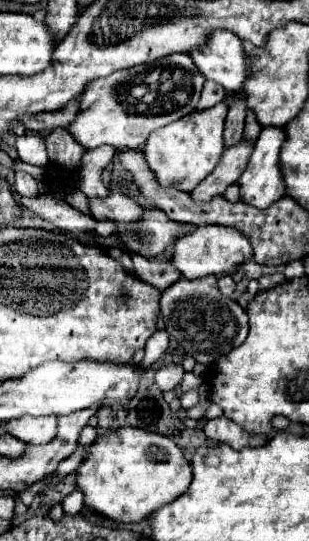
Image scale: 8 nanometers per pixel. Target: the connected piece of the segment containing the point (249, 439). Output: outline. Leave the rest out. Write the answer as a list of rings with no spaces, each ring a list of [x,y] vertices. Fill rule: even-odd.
[[[219,416],[215,420],[209,420],[205,424],[205,430],[209,440],[215,440],[215,442],[225,442],[229,444],[233,450],[241,450],[245,446],[263,446],[267,442],[265,436],[259,436],[259,434],[249,434],[245,432],[239,424],[231,422],[229,418],[225,416]]]

